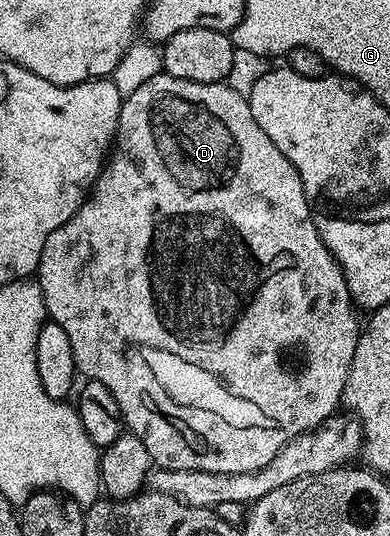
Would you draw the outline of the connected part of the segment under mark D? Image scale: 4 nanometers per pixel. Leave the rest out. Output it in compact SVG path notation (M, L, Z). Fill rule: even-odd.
M161 74L150 78L150 82L142 82L142 86L138 86L138 90L134 90L134 94L123 97L120 105L120 117L116 123L114 143L104 167L100 169L100 176L93 184L92 191L88 193L83 206L70 218L70 222L58 226L58 230L54 230L54 234L50 234L50 238L46 238L46 246L42 246L42 258L38 269L38 283L44 295L44 310L47 319L51 323L62 326L62 330L66 330L66 338L70 338L70 350L74 354L77 373L88 380L102 382L102 386L106 386L106 390L110 390L110 394L114 394L114 402L118 402L120 419L126 425L127 431L138 437L146 446L146 450L150 450L153 465L156 468L165 468L166 470L206 470L210 474L246 474L247 472L262 470L262 466L271 462L293 438L321 427L337 415L336 407L338 409L341 407L346 378L350 374L362 331L361 321L360 324L356 321L355 314L357 315L357 313L354 311L350 290L346 286L344 271L338 266L338 262L330 254L330 250L322 242L322 238L314 226L314 218L298 170L294 170L290 158L286 158L286 154L282 154L282 150L278 150L278 146L274 146L274 142L270 142L266 130L262 130L262 126L258 126L245 93L243 91L241 93L235 92L234 89L227 88L228 86L224 82L218 84L186 82L182 78Z

